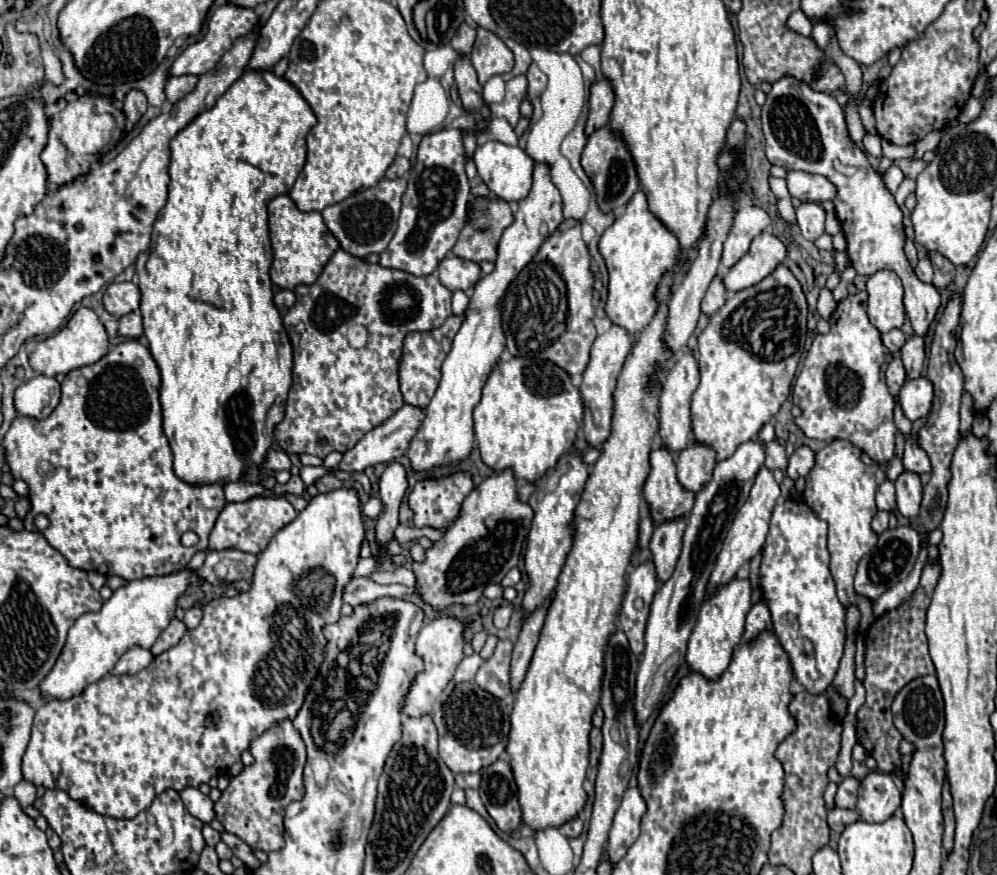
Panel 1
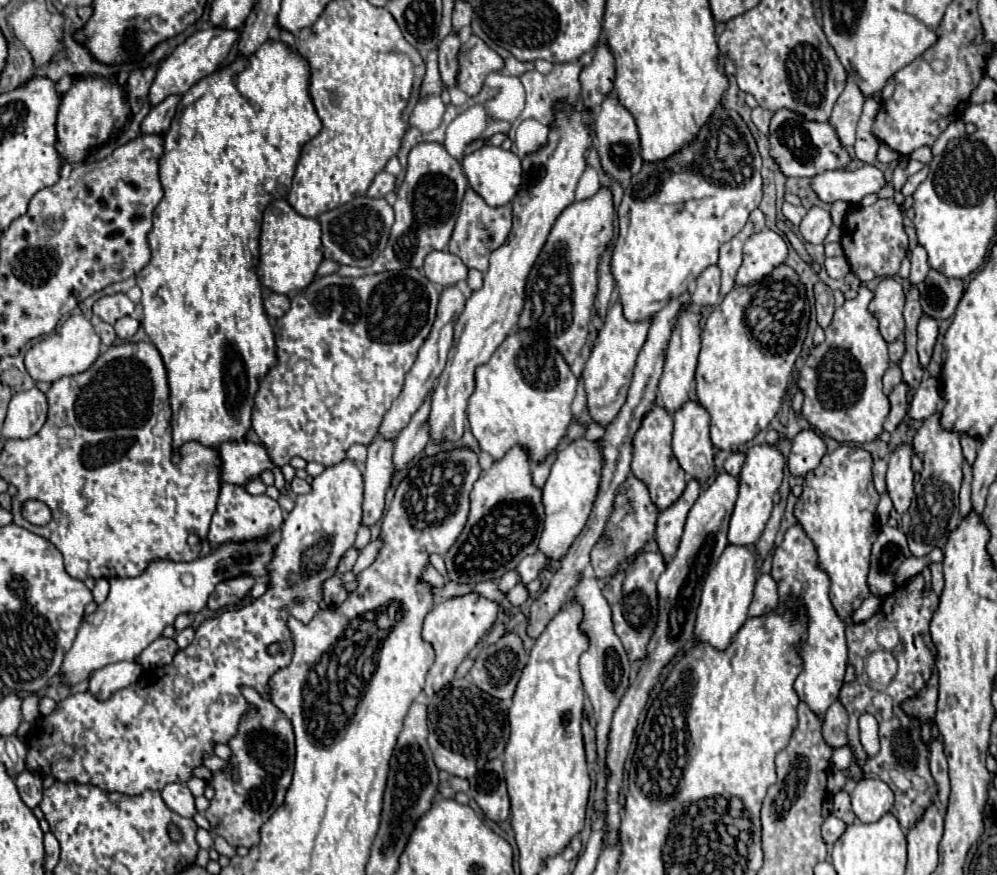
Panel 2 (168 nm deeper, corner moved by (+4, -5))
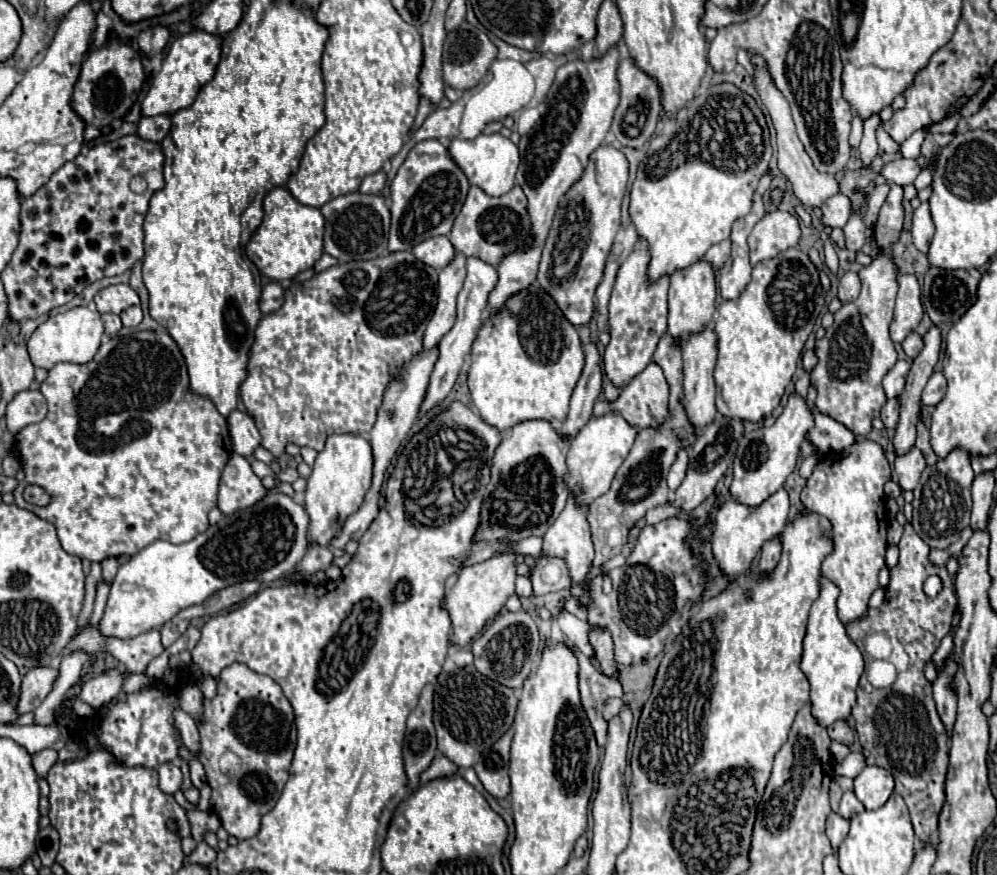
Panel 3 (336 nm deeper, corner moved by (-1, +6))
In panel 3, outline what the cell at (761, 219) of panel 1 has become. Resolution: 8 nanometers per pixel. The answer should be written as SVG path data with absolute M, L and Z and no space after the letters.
M766 170L762 174L760 184L758 184L758 192L754 196L752 210L746 216L738 218L732 226L732 236L730 236L730 240L732 240L732 254L730 254L732 264L722 266L720 278L718 278L718 288L720 288L720 294L722 294L724 300L736 300L750 282L752 264L750 264L750 258L748 258L746 238L748 238L750 230L754 228L754 224L766 214L764 204L762 204L762 196L768 192L772 178L774 178L772 170Z

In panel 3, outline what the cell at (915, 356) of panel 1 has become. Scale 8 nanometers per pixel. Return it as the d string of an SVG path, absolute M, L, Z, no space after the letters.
M894 398L894 400L888 400L886 402L886 406L882 408L882 414L880 414L880 418L882 418L882 422L884 422L884 426L890 430L890 428L896 428L896 424L898 424L898 400Z

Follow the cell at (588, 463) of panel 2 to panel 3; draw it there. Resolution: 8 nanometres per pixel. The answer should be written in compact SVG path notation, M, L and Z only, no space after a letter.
M610 410L604 416L592 416L588 420L588 424L572 440L566 454L566 462L568 462L566 486L570 492L580 490L580 494L576 496L578 502L592 504L598 496L602 496L602 492L606 492L606 488L610 488L610 482L618 472L618 468L622 466L622 462L626 460L636 440L636 434L638 434L638 428L628 424L622 418L622 414L616 410Z

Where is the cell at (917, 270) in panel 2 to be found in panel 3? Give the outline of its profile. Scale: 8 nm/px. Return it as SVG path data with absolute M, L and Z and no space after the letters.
M922 202L918 210L914 210L914 218L912 218L912 236L914 236L914 246L920 252L928 252L930 240L934 236L934 222L930 216L930 206L928 202Z

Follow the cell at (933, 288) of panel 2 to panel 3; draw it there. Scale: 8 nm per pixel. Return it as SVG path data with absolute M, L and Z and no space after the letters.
M930 268L924 276L922 304L930 320L940 324L956 324L978 298L980 270L940 270Z

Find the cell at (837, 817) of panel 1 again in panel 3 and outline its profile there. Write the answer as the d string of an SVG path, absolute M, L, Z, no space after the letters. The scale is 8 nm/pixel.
M832 812L832 814L828 816L828 820L826 820L826 836L828 836L830 842L832 842L834 854L838 852L838 846L842 844L842 840L846 838L848 826L850 826L850 822L844 820L844 818L842 818L840 814L836 814L836 812Z

